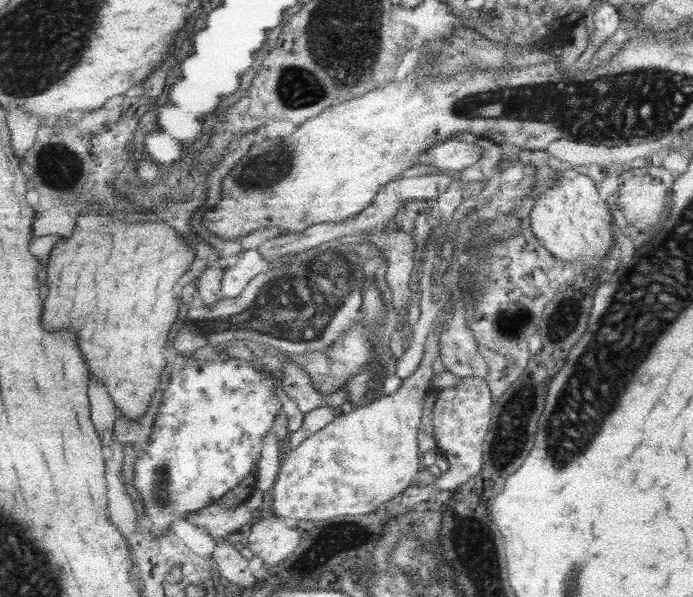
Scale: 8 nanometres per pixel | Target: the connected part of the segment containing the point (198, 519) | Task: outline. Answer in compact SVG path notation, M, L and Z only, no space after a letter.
M213 504L202 508L186 518L191 524L206 528L215 538L227 536L229 533L240 532L247 525L252 525L259 515L245 506L219 506Z

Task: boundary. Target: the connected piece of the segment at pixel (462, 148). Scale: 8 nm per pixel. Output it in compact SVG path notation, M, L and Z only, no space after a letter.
M459 138L445 139L442 143L433 145L427 154L431 154L437 172L461 171L470 166L477 166L481 151L478 145L472 142L459 141Z

